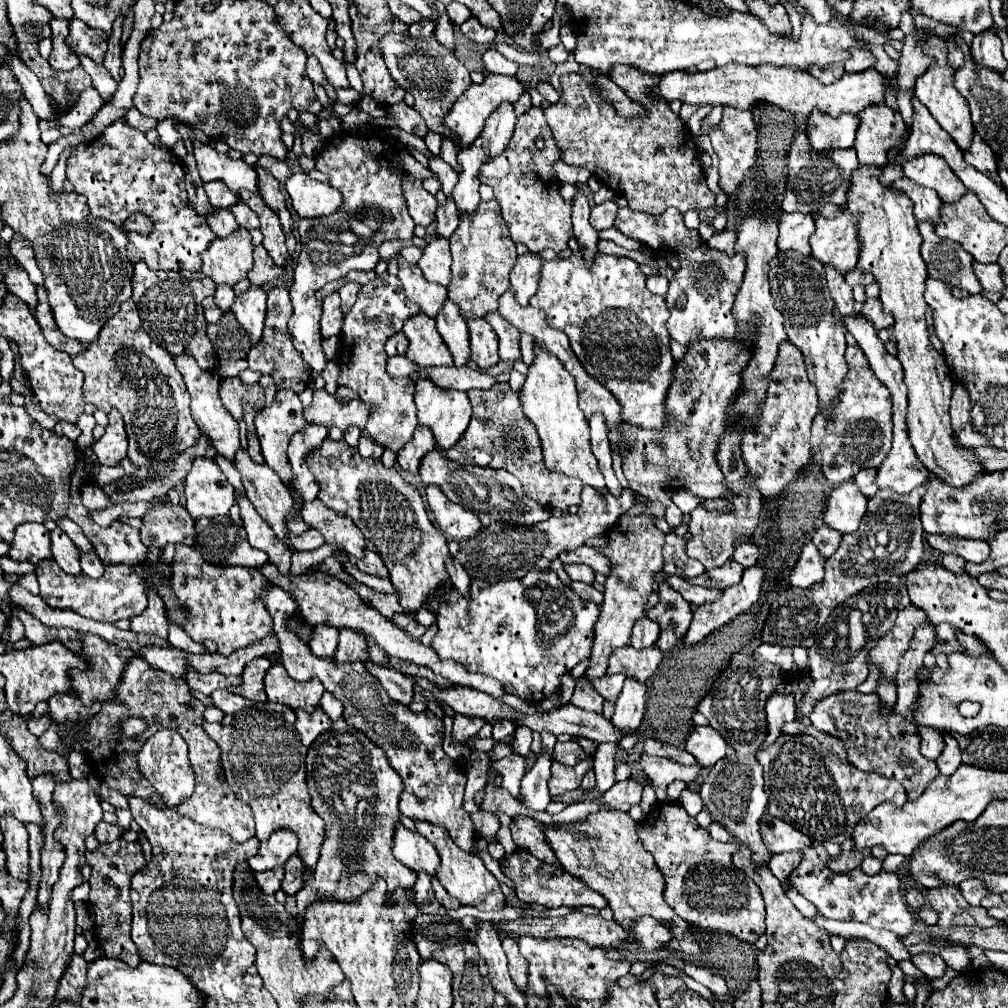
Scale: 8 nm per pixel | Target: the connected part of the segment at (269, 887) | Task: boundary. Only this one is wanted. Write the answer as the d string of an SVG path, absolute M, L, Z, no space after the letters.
M279 866L279 868L265 870L265 872L255 872L255 880L259 882L261 892L265 892L265 894L275 894L275 892L281 888L283 874L285 874L285 870L283 870L283 866Z

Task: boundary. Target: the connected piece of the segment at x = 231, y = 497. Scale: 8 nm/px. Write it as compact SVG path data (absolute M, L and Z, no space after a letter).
M195 458L185 478L185 508L193 520L227 516L235 502L235 488L209 458Z

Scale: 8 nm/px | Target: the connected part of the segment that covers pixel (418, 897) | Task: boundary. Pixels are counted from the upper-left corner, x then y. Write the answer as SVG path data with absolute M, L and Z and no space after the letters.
M419 872L417 882L415 882L415 902L417 902L419 910L425 914L441 912L441 904L435 898L431 880L433 880L433 876L427 876L427 872Z

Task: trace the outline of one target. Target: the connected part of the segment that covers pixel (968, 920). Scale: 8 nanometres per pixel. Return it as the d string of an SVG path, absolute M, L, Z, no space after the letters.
M945 884L941 888L927 890L929 904L935 912L939 912L939 926L951 928L953 924L965 924L965 926L995 926L995 918L987 916L985 908L971 908L963 896L959 894L959 888L953 884Z

